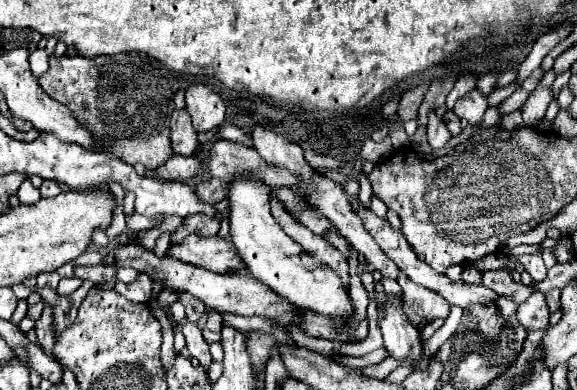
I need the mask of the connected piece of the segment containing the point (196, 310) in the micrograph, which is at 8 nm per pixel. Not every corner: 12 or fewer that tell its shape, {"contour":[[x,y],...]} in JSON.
{"contour":[[178,291],[190,321],[198,321],[206,305],[192,295]]}

